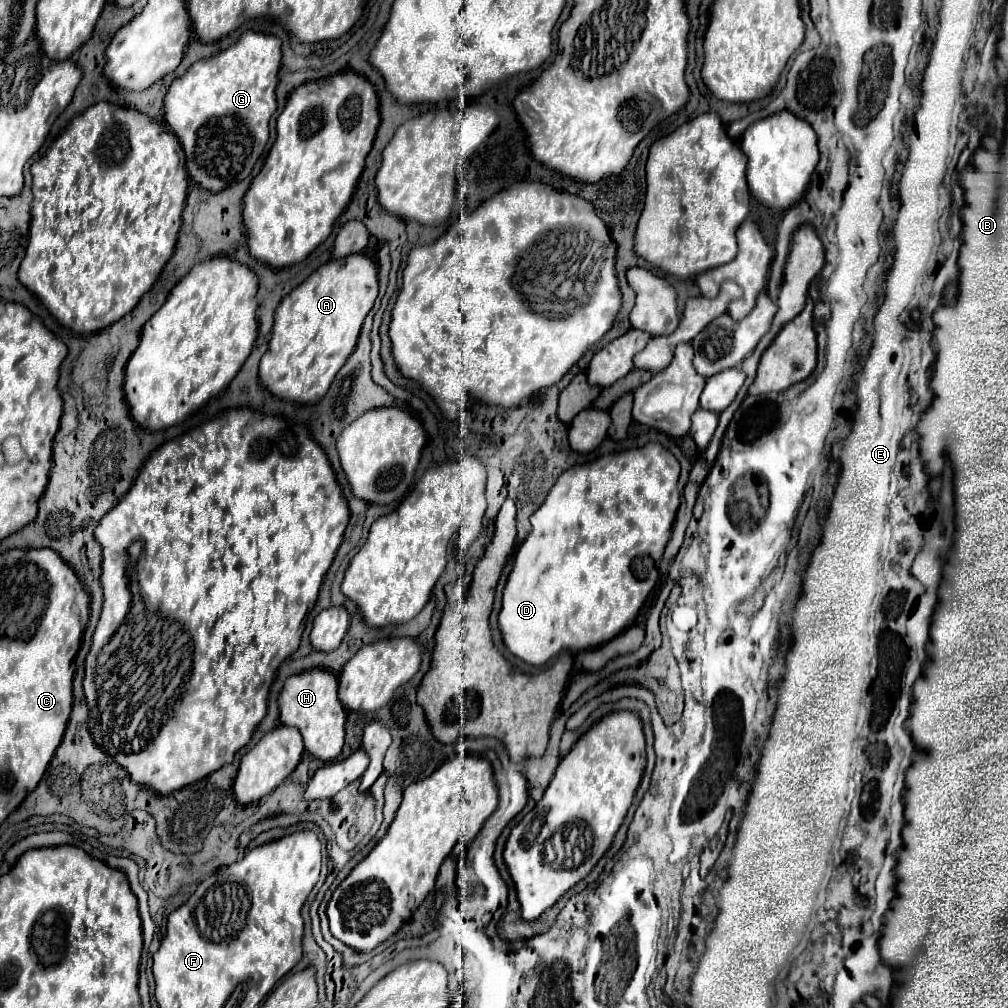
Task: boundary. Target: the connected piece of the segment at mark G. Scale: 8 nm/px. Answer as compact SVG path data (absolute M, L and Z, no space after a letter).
M244 32L236 44L224 52L196 62L190 70L172 82L164 96L164 122L178 136L186 154L190 178L204 190L220 192L230 184L242 182L250 172L270 138L270 118L276 112L276 86L280 70L280 40L272 34Z

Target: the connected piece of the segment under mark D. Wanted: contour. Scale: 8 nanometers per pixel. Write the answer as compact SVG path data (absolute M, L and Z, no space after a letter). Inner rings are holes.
M652 442L646 444L644 448L634 448L634 450L624 450L624 452L616 452L616 454L606 454L602 458L598 458L592 466L582 464L582 466L574 466L570 470L566 470L564 474L560 474L560 478L556 480L556 484L552 486L552 490L548 492L544 504L530 516L532 522L532 532L528 534L528 538L520 544L516 556L514 556L514 568L508 576L506 588L504 588L504 600L502 600L502 610L498 614L498 628L502 632L502 640L508 646L508 650L522 658L528 664L546 664L552 656L558 656L562 650L590 650L590 648L598 648L606 642L610 642L612 638L616 638L620 632L624 632L638 616L640 608L644 606L648 594L652 592L652 588L658 582L660 570L660 558L664 554L664 548L668 544L670 538L670 530L676 518L676 510L680 504L680 492L676 488L678 484L678 476L680 476L680 464L678 460L660 444Z

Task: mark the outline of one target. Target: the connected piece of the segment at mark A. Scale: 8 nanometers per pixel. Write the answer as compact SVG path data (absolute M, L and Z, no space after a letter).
M364 254L330 260L294 288L276 308L268 350L260 360L262 386L286 402L316 404L352 354L362 322L378 296L378 270Z

